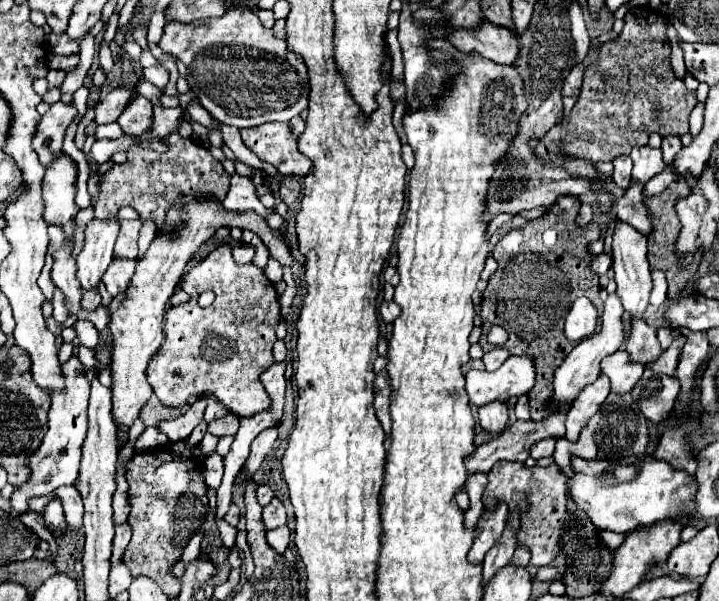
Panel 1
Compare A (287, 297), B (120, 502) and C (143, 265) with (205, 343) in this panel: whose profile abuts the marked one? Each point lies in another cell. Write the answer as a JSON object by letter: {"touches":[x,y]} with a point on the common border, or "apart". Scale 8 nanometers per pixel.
{"A":{"touches":[280,307]},"B":"apart","C":{"touches":[154,354]}}

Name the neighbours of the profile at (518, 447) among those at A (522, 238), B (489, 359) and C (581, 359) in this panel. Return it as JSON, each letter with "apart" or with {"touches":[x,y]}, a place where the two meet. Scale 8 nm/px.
{"A":{"touches":[537,420]},"B":"apart","C":{"touches":[553,415]}}

